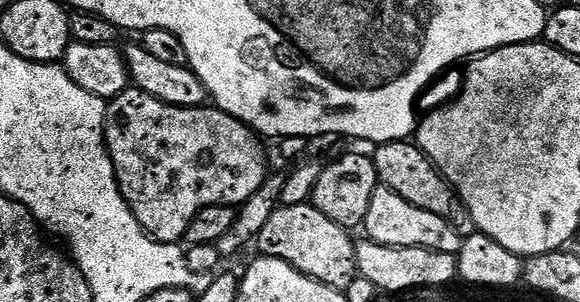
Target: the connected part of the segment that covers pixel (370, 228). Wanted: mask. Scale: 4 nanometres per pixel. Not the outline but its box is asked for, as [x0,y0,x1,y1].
[364,186,464,254]

